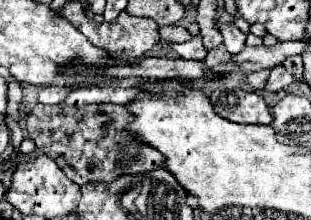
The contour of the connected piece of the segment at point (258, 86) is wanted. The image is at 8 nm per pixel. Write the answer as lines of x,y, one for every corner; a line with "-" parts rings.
263,69
258,73
251,73
247,75
247,82
253,90
263,90
268,80
271,69

